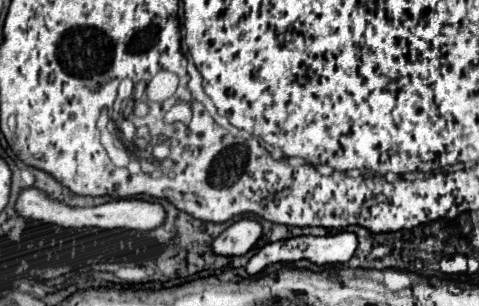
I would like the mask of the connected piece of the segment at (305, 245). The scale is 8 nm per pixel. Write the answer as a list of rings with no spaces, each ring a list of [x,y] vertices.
[[[340,232],[336,236],[298,236],[298,238],[288,238],[288,240],[280,240],[280,242],[272,242],[262,246],[246,264],[246,272],[250,276],[258,274],[262,268],[266,268],[268,264],[276,264],[276,262],[296,262],[296,260],[310,260],[318,266],[324,264],[344,264],[352,258],[354,250],[356,250],[358,242],[356,236],[352,232]]]

